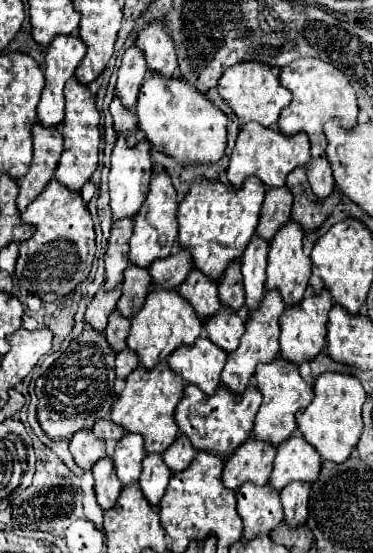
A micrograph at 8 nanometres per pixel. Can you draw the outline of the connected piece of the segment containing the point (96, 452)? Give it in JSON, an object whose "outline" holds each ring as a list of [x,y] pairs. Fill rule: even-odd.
{"outline":[[[82,429],[70,437],[70,453],[82,469],[90,469],[98,459],[106,455],[104,439],[98,439],[92,429]]]}

